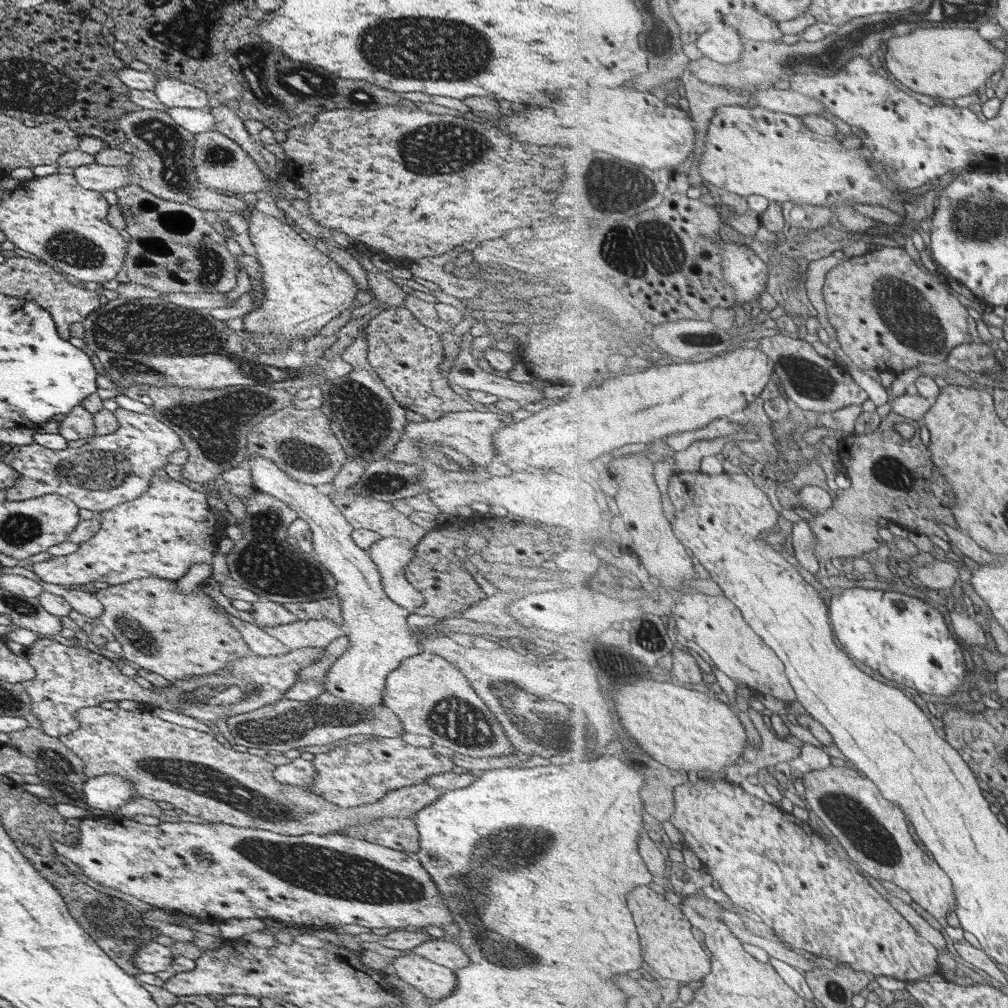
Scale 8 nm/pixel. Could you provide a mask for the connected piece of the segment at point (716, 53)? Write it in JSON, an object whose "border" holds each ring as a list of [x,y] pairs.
{"border":[[[719,22],[697,40],[697,46],[717,62],[737,62],[737,28]]]}

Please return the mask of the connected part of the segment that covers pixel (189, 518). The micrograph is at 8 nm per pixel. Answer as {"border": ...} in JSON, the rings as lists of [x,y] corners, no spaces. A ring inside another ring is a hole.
{"border":[[[156,473],[151,477],[147,490],[138,497],[98,513],[100,527],[89,540],[82,542],[75,552],[31,563],[32,572],[43,582],[61,586],[85,584],[93,580],[116,585],[148,576],[158,576],[176,582],[192,564],[211,565],[215,542],[223,537],[221,533],[226,526],[217,522],[212,509],[207,505],[209,500],[210,494],[204,490],[195,491],[175,478],[171,479],[163,473]]]}

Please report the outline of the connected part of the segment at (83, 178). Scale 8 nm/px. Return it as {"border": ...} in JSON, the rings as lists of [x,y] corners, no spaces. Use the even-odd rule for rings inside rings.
{"border":[[[89,166],[73,169],[76,183],[87,190],[107,192],[121,188],[125,184],[135,182],[135,174],[129,168],[116,166]]]}

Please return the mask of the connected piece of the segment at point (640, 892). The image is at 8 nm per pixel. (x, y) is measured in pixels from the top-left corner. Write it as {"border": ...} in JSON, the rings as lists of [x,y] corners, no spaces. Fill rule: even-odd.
{"border":[[[636,886],[627,893],[627,906],[633,914],[637,934],[641,936],[643,961],[651,964],[655,972],[680,984],[703,980],[711,972],[711,958],[703,944],[695,940],[691,922],[680,907],[673,906],[665,896],[651,890],[649,886]]]}

